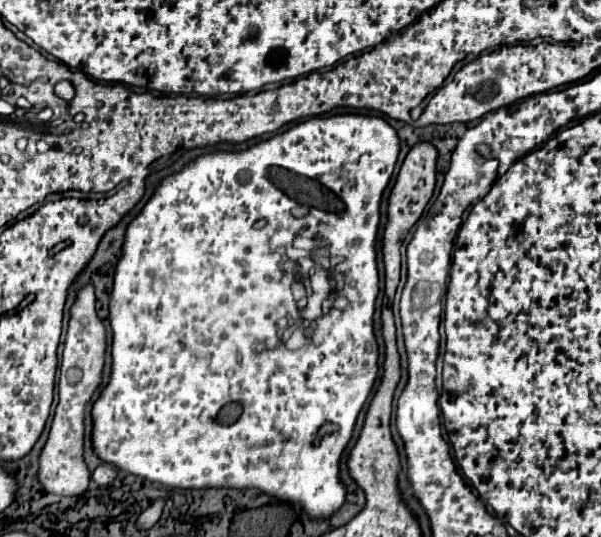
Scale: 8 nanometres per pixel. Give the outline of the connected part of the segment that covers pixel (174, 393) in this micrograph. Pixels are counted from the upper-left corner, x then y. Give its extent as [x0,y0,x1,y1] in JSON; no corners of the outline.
[92,113,409,519]

